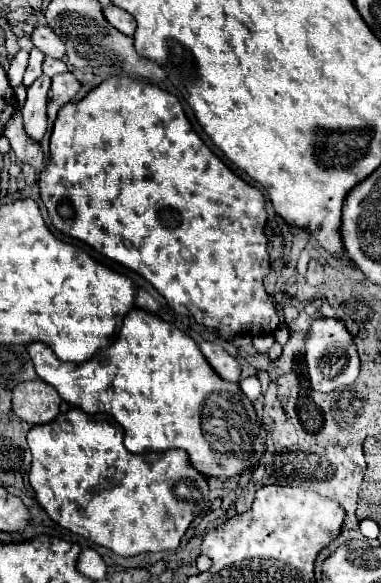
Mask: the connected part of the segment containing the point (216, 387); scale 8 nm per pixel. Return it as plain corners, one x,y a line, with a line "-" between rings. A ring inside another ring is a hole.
137,307
131,309
123,319
119,337
109,347
101,349
89,363
65,363
57,359
57,355
53,355
45,343
31,343
27,345
27,351
35,363
37,375
53,385
61,399
87,413
111,415
123,427
125,447
131,453
153,451
153,445
183,449
189,457
189,465
201,471
201,475
207,479
231,479
243,471
255,469
267,451
267,429
263,423
259,423
253,403
239,389
239,383
225,383
225,379
221,379
213,367
209,367
209,361
189,335
149,311

